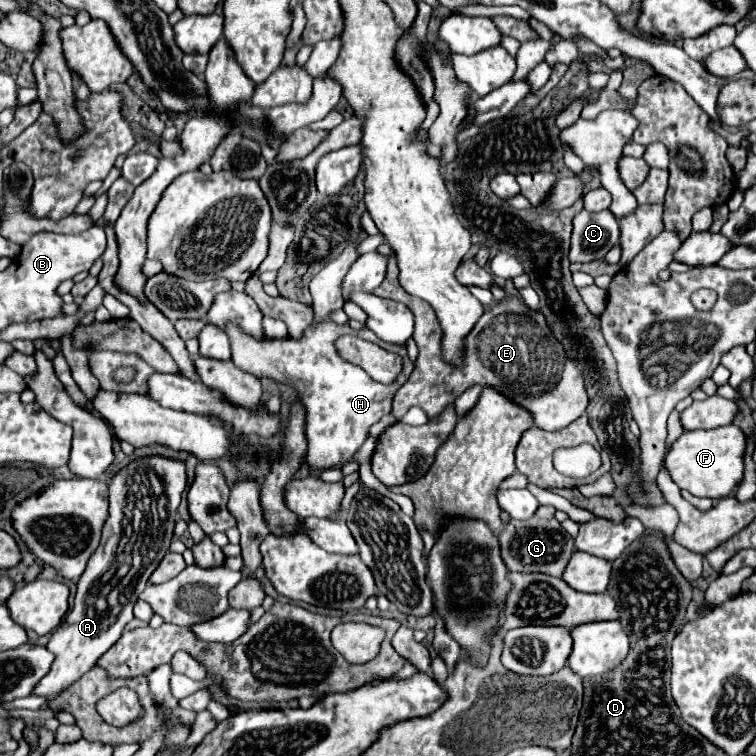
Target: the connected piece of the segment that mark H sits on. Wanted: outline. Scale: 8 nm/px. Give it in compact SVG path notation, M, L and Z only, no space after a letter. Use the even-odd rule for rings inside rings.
M323 322L315 326L307 326L301 338L283 338L283 340L271 340L271 338L253 338L249 336L239 324L227 324L225 332L231 342L231 360L237 368L251 372L257 378L275 380L281 384L287 384L295 388L299 394L299 400L305 408L305 436L309 442L307 450L307 462L315 470L335 468L345 464L353 454L359 452L363 442L369 436L369 428L381 420L383 414L391 412L391 402L399 386L403 386L411 372L413 362L407 356L407 348L401 344L389 344L377 338L373 330L363 326L361 330L353 330L349 324L335 324L335 322ZM341 334L353 334L363 340L369 340L385 350L397 352L403 358L403 372L401 376L389 384L377 384L365 376L359 368L353 364L341 360L333 348L333 340Z

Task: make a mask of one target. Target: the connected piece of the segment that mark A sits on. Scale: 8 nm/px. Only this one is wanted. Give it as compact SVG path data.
M159 456L133 460L111 478L109 520L105 522L101 544L77 582L73 610L47 644L47 650L53 652L55 660L49 674L35 686L33 694L43 696L45 700L57 698L65 688L89 672L119 640L123 626L133 620L133 606L145 590L149 576L167 554L185 486L185 464Z

